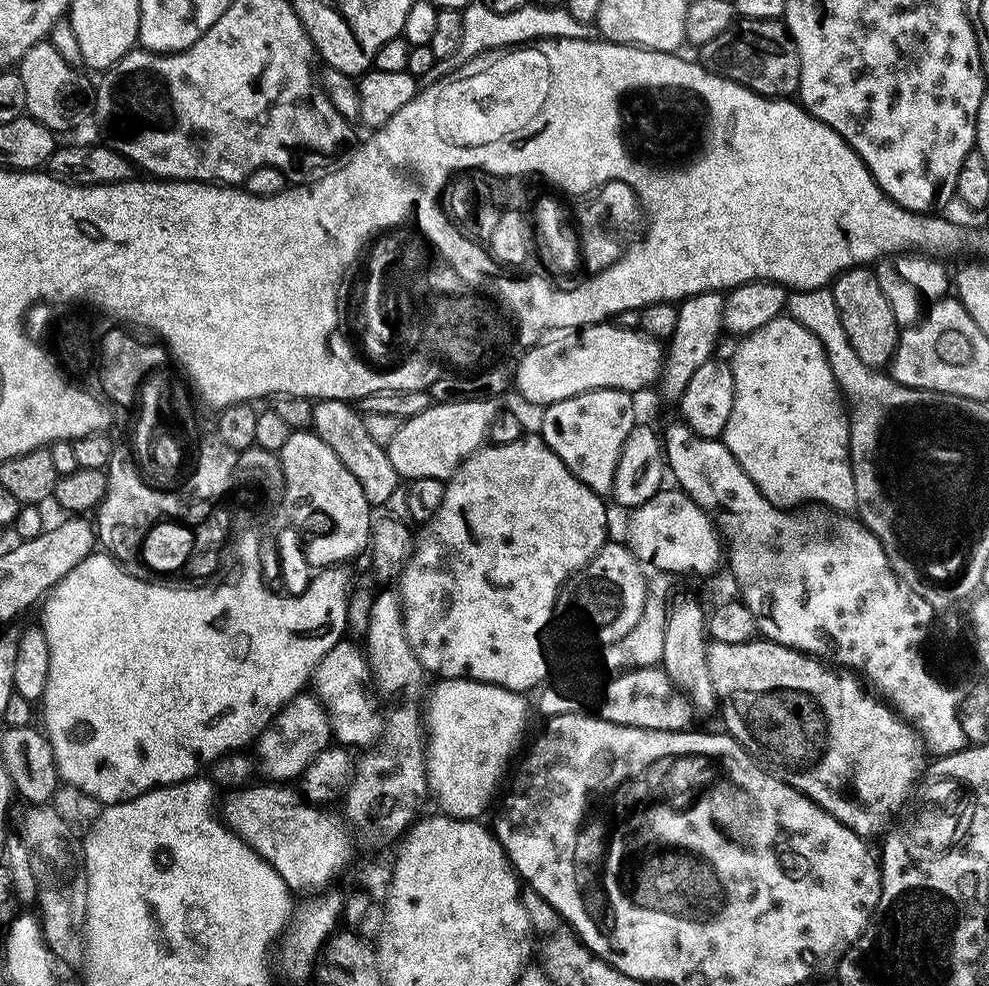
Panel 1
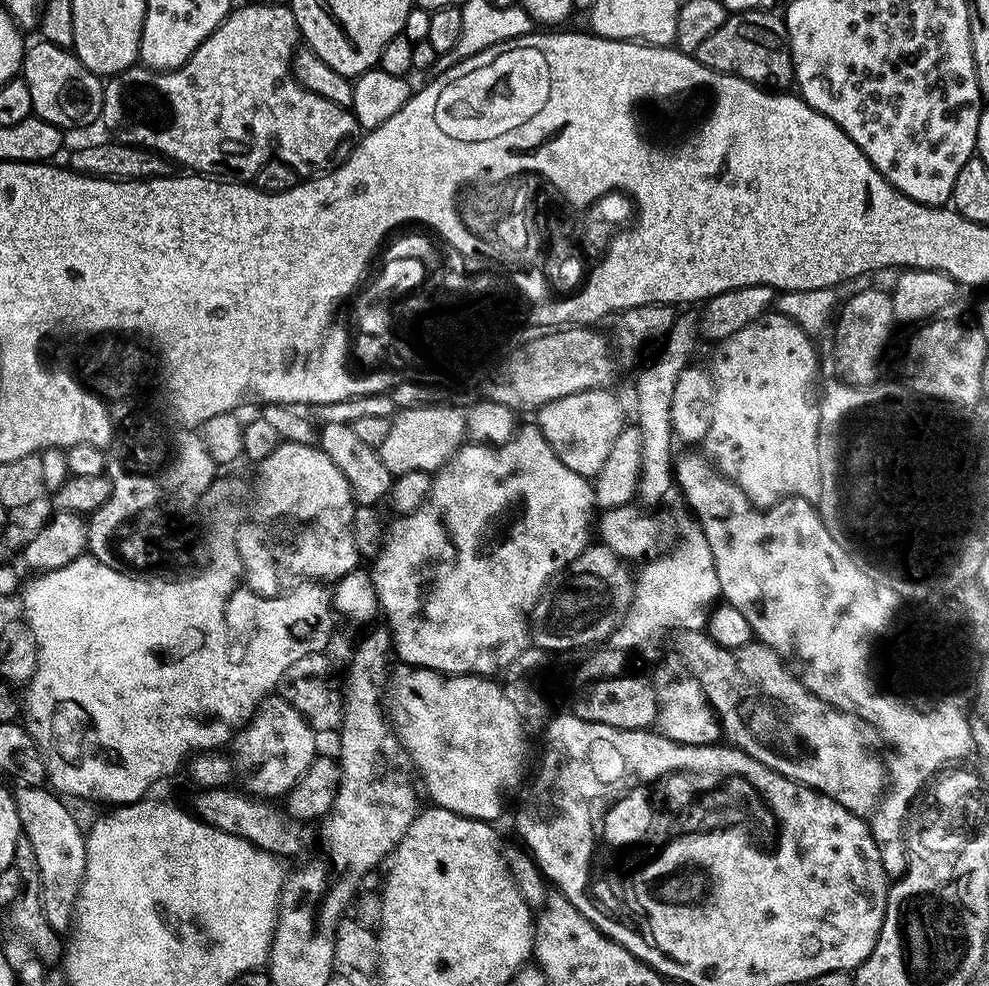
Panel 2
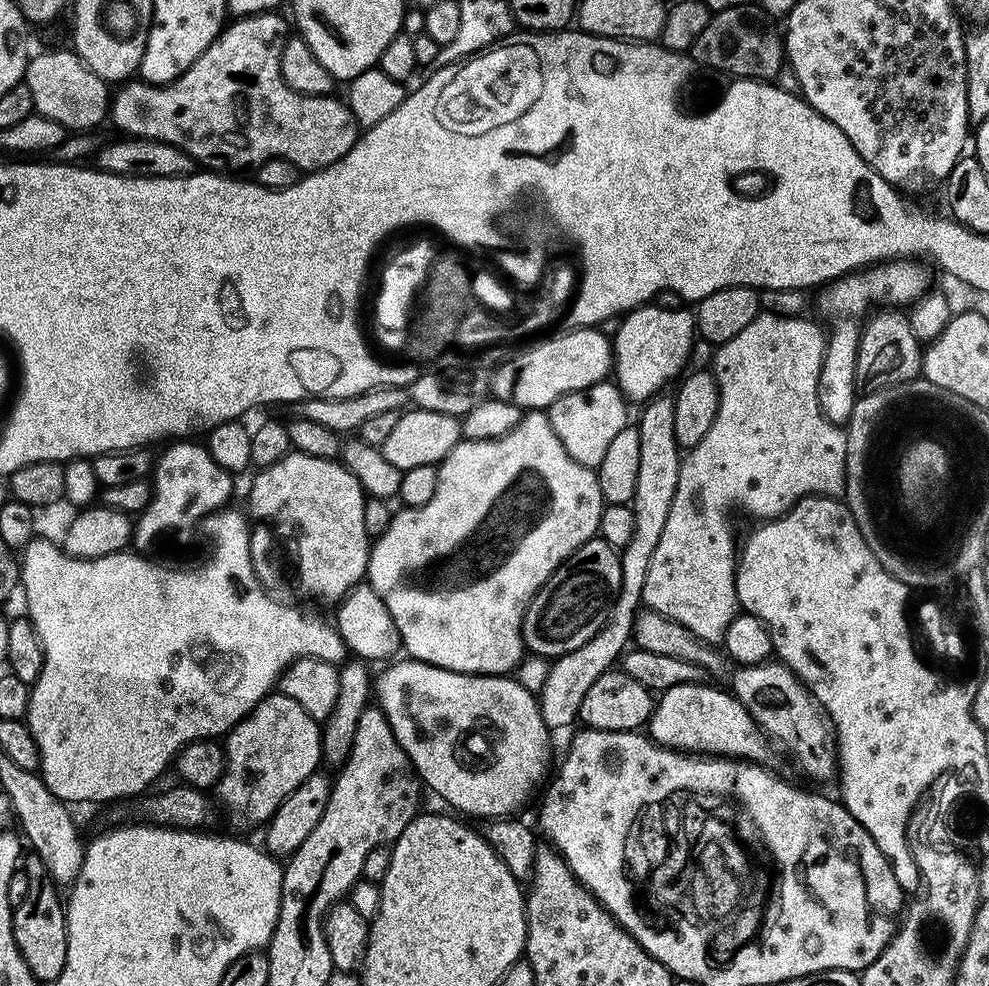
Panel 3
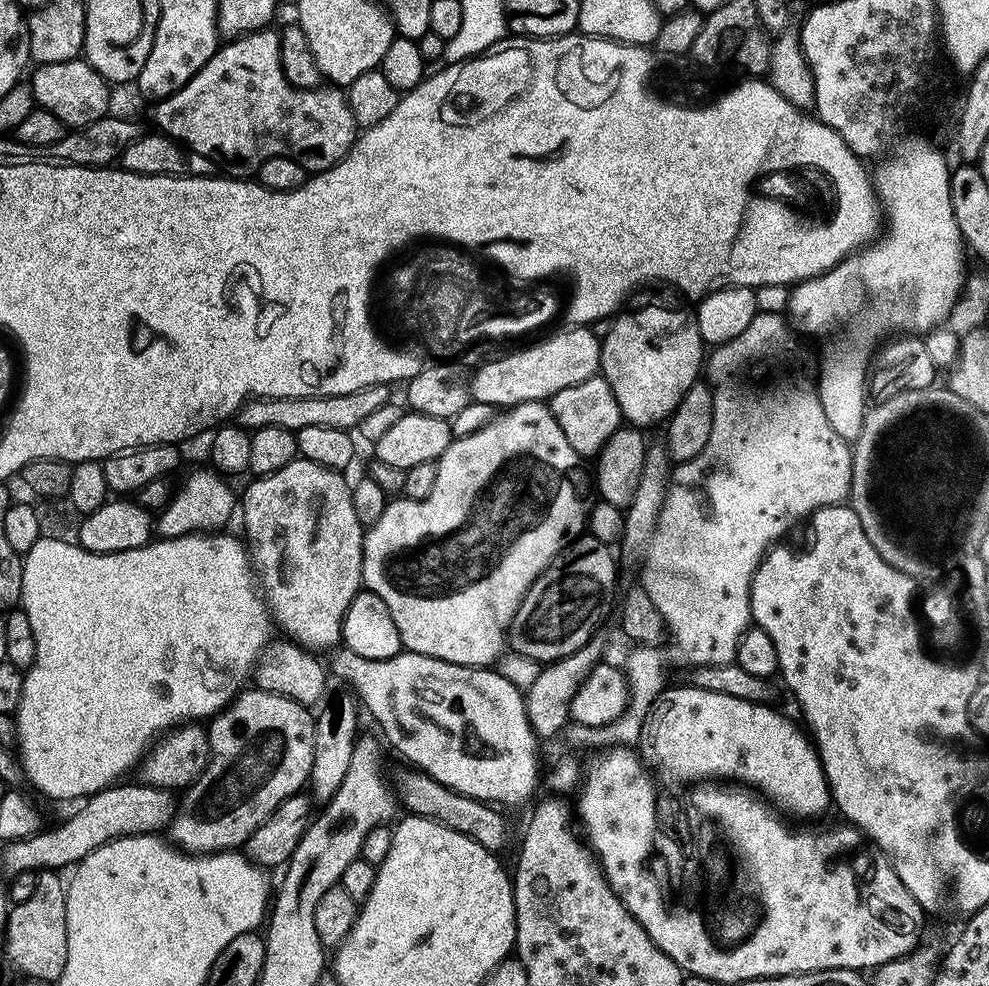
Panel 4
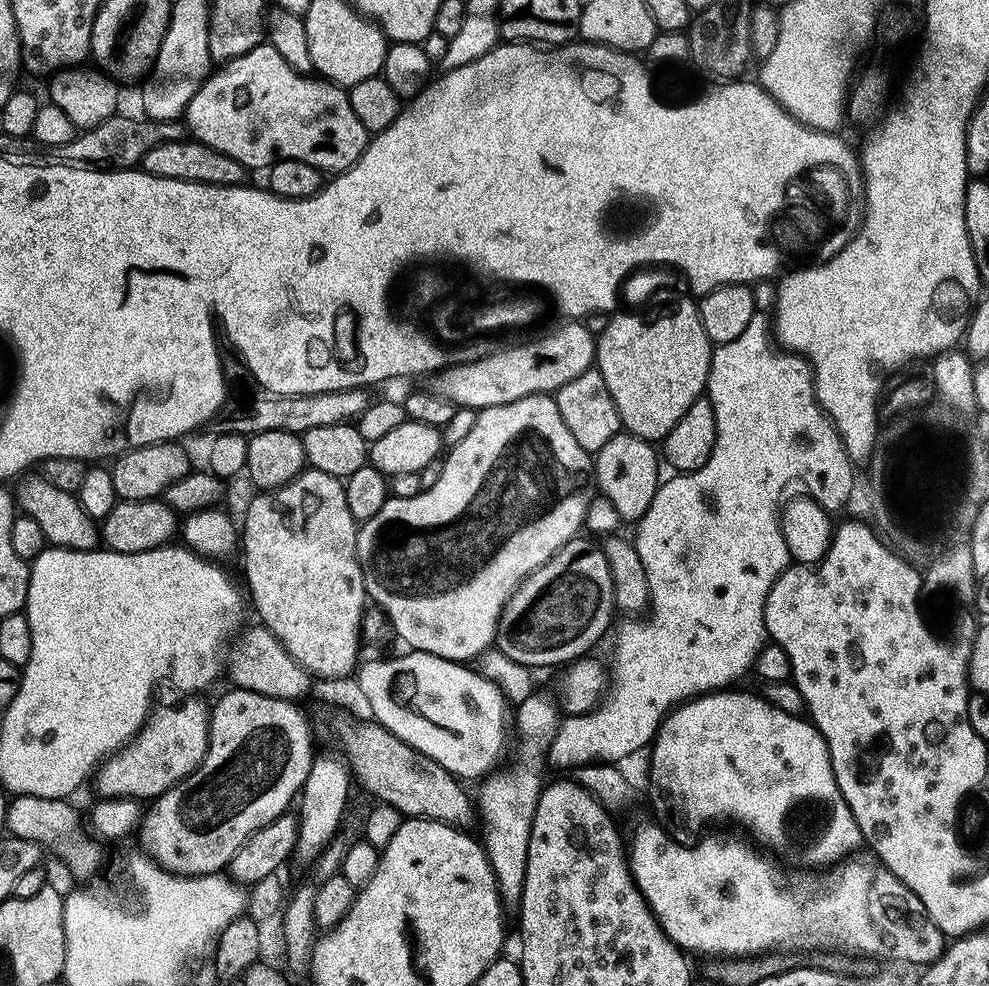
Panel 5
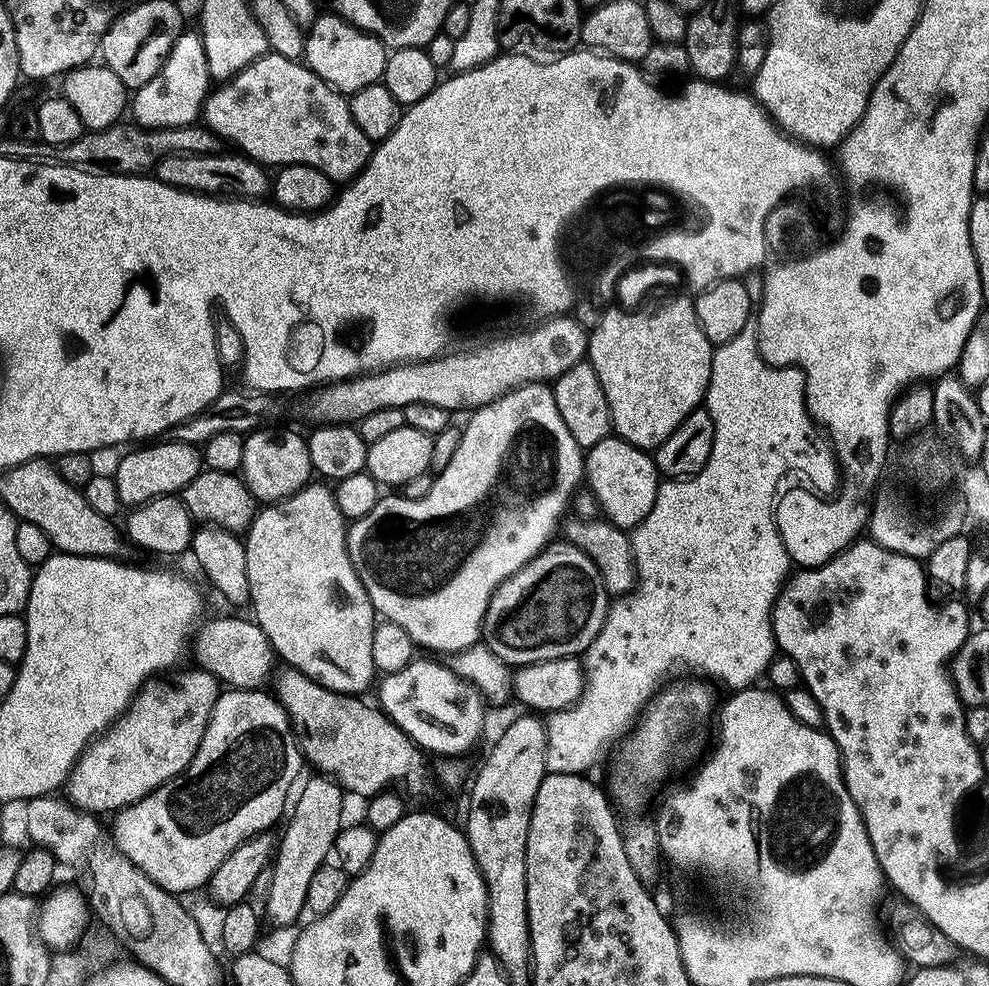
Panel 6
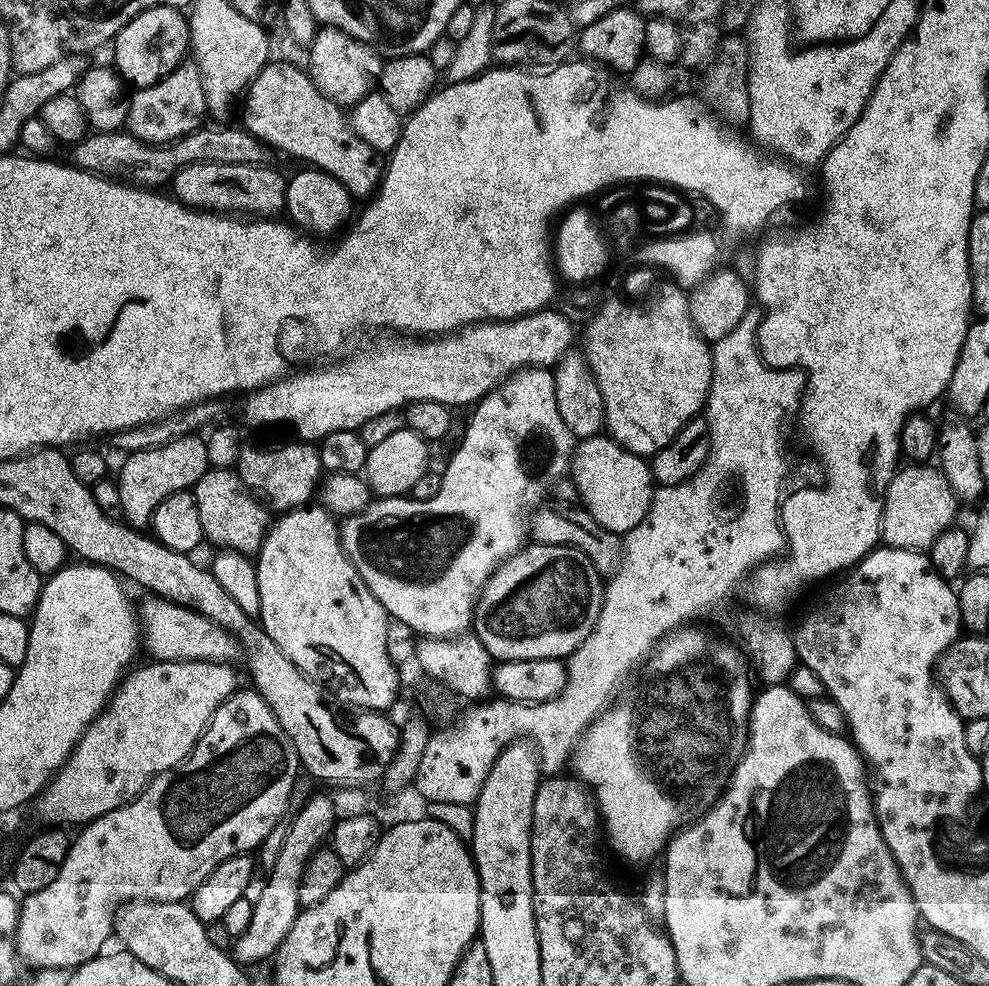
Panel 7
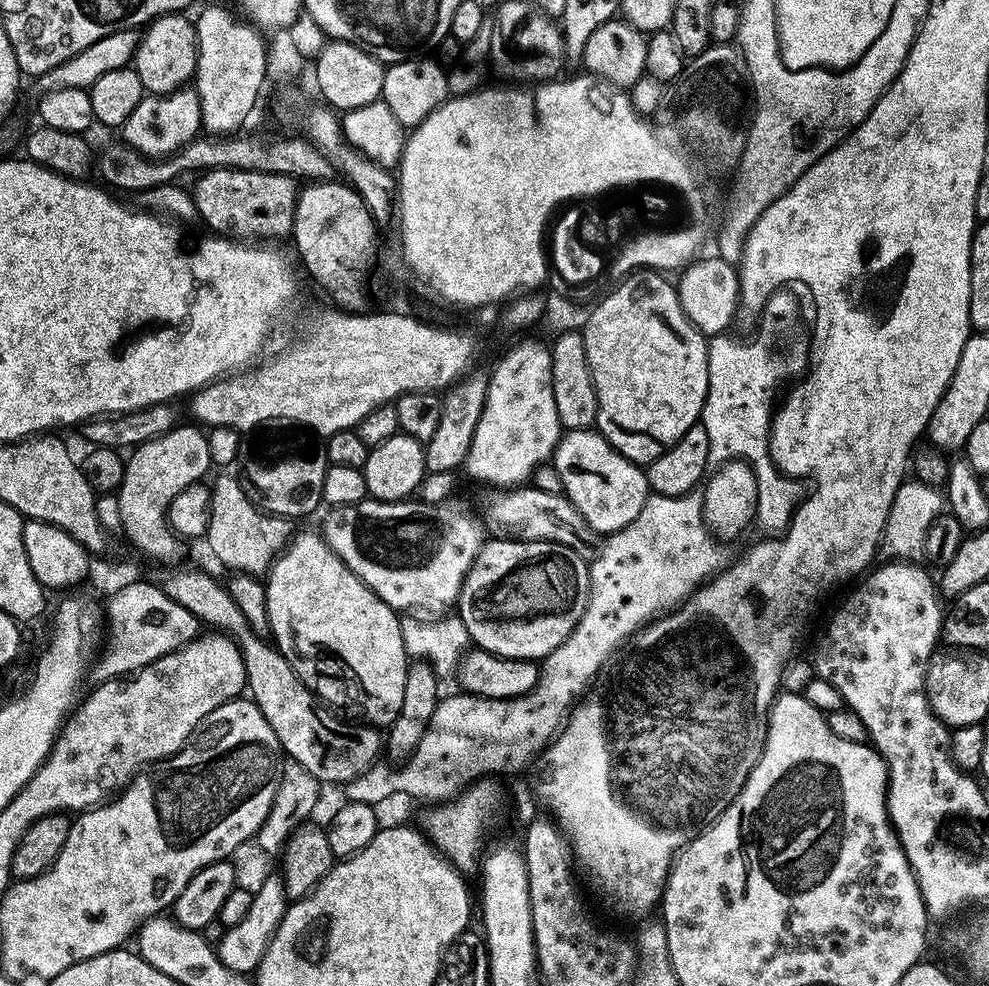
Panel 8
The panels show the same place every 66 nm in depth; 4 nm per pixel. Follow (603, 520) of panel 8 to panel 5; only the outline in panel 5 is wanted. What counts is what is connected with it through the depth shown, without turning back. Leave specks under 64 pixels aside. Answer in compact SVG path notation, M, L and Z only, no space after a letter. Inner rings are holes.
M623 430L610 438L594 456L594 484L597 484L599 495L608 499L611 511L621 521L639 522L646 514L661 483L661 465L658 463L658 452L647 440L640 440Z

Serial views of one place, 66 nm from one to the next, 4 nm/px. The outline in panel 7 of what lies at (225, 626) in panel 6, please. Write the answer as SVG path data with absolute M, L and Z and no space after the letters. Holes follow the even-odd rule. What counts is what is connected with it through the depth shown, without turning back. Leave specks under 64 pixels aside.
M155 594L145 595L145 600L138 604L138 627L142 637L142 648L149 652L153 661L157 660L213 660L219 664L227 664L235 661L235 656L241 655L242 649L232 633L226 631L221 624L210 622L200 612L193 608L184 608L180 604L175 604L165 600L163 596Z

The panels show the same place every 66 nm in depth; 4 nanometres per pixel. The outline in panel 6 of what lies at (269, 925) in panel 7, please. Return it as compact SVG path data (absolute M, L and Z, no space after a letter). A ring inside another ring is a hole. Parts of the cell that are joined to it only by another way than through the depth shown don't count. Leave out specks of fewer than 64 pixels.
M312 774L308 781L303 781L304 789L296 800L296 809L287 817L288 825L284 828L284 837L278 840L274 863L270 868L272 881L268 884L268 901L263 911L266 920L284 928L292 924L300 915L305 915L310 890L310 878L333 855L336 847L336 835L340 833L339 814L343 791L334 779L323 774Z

